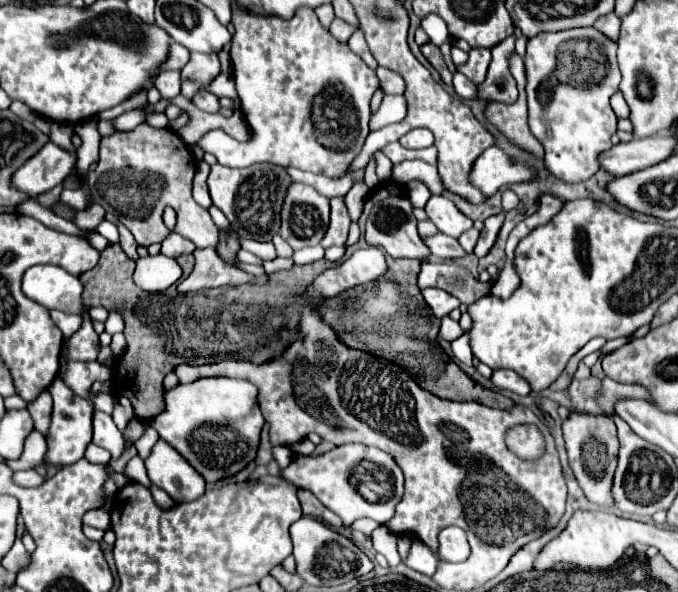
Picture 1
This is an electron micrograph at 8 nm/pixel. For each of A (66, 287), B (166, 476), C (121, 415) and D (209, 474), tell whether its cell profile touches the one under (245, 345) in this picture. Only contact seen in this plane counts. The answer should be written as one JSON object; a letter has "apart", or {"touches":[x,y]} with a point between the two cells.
{"A":{"touches":[82,292]},"B":"apart","C":{"touches":[129,400]},"D":{"touches":[162,407]}}

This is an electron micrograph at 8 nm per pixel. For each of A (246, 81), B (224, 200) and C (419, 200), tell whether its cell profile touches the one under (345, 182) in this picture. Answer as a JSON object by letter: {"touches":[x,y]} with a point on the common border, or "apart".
{"A":{"touches":[318,173]},"B":{"touches":[289,174]},"C":"apart"}

